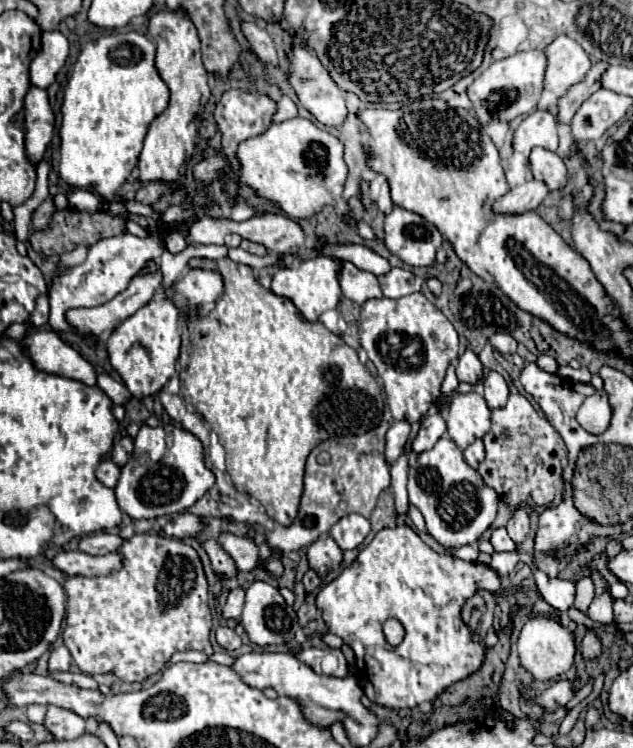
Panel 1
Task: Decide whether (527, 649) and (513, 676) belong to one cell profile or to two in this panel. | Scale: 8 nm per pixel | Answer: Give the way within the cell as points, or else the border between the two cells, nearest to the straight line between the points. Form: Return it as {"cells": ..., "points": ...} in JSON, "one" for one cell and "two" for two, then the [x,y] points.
{"cells":"two","points":[[516,649],[518,651],[521,665],[524,666],[526,670],[533,675],[535,680]]}

